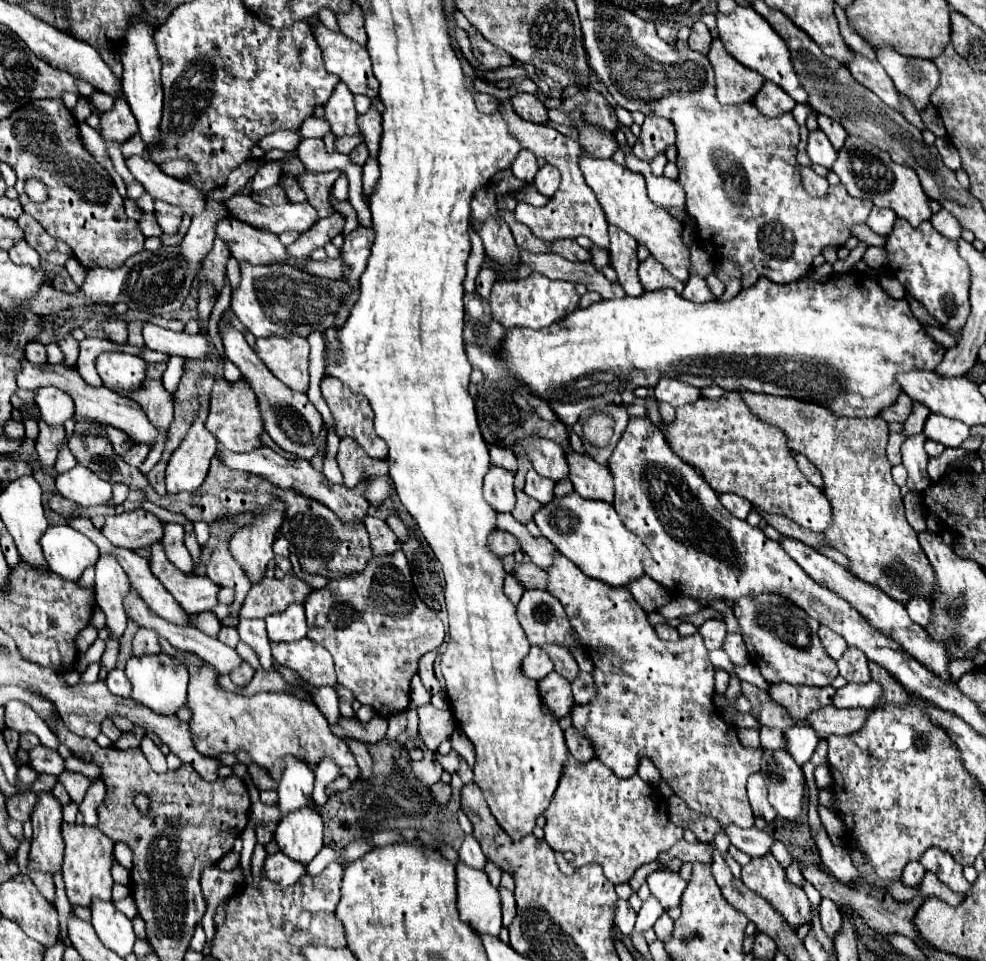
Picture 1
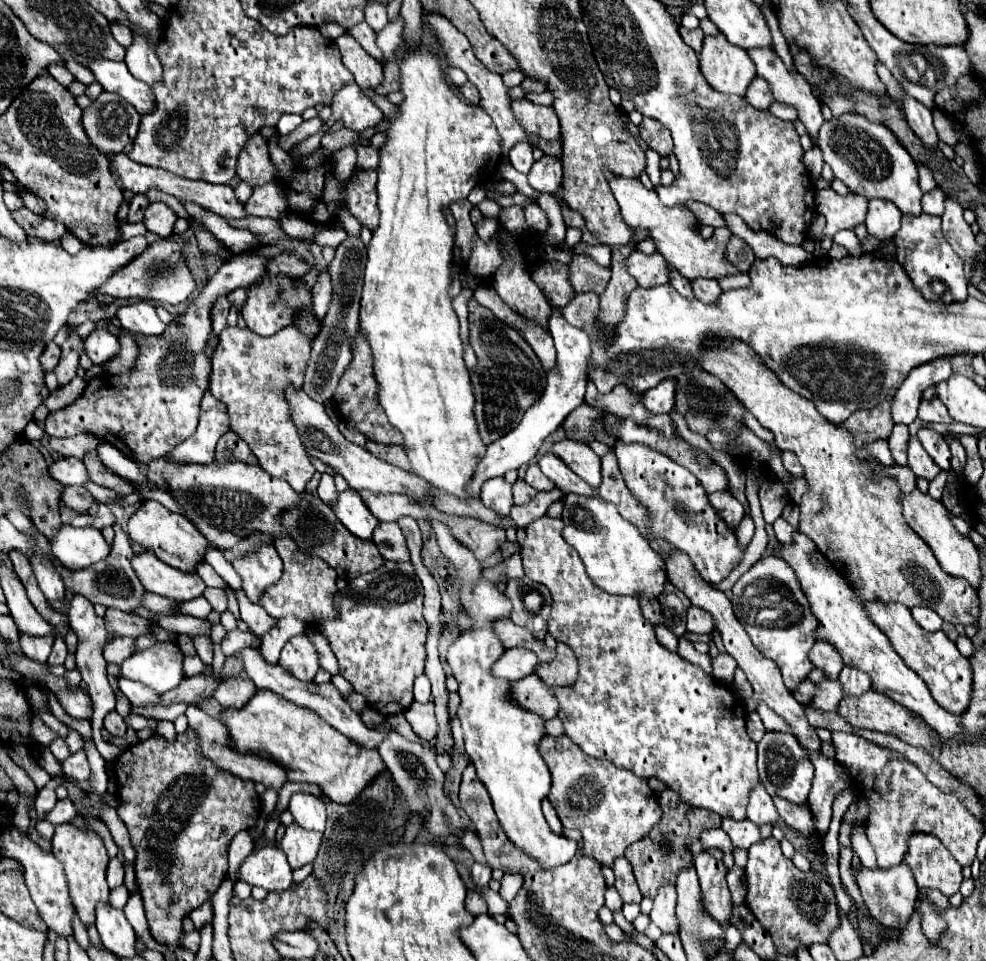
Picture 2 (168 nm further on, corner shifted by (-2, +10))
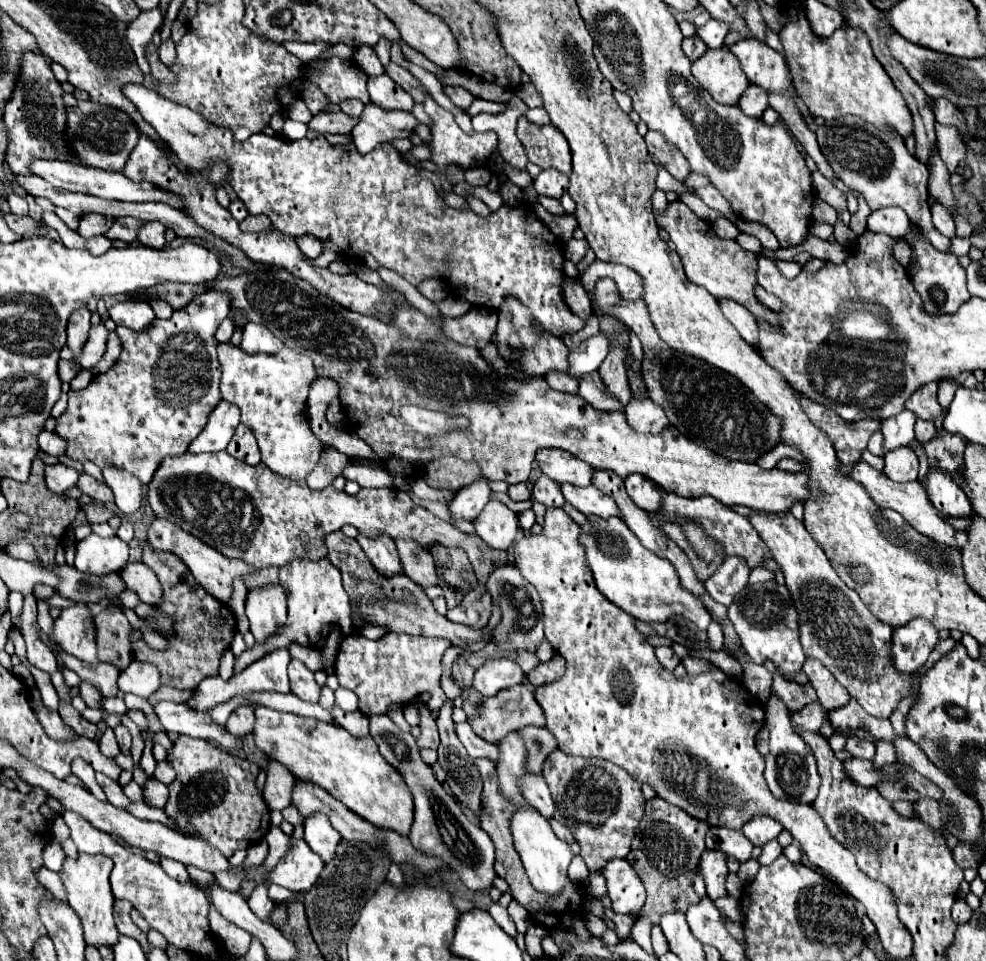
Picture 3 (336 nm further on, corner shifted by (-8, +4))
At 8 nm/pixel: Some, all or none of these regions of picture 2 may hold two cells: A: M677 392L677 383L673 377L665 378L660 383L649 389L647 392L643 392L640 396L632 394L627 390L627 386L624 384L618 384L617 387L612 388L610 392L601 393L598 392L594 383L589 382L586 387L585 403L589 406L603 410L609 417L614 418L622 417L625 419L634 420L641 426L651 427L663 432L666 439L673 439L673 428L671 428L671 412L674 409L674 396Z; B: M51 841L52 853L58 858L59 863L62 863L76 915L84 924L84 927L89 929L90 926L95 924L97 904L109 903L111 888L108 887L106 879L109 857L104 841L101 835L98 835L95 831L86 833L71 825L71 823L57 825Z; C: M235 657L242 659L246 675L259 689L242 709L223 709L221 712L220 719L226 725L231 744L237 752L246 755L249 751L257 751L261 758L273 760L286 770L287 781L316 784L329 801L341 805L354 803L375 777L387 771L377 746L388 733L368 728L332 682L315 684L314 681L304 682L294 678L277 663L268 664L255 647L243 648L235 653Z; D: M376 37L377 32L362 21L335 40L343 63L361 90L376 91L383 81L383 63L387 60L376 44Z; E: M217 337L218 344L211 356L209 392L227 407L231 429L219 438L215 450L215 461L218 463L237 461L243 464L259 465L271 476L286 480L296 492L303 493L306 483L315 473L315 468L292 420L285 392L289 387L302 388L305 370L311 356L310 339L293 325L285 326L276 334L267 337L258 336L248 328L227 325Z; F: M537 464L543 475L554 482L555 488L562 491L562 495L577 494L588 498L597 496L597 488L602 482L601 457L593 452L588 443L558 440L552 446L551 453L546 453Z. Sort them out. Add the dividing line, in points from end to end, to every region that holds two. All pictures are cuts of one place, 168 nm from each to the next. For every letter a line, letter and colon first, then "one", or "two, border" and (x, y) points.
A: two, border (640, 396), (640, 402), (648, 411), (669, 414)
B: one
C: two, border (259, 689), (268, 688), (298, 705), (310, 707), (354, 742), (369, 748), (376, 747)
D: two, border (347, 32), (367, 53), (382, 63)
E: two, border (230, 429), (235, 431), (245, 441), (246, 445), (255, 455), (257, 464)
F: two, border (550, 453), (559, 457), (582, 480), (596, 489)

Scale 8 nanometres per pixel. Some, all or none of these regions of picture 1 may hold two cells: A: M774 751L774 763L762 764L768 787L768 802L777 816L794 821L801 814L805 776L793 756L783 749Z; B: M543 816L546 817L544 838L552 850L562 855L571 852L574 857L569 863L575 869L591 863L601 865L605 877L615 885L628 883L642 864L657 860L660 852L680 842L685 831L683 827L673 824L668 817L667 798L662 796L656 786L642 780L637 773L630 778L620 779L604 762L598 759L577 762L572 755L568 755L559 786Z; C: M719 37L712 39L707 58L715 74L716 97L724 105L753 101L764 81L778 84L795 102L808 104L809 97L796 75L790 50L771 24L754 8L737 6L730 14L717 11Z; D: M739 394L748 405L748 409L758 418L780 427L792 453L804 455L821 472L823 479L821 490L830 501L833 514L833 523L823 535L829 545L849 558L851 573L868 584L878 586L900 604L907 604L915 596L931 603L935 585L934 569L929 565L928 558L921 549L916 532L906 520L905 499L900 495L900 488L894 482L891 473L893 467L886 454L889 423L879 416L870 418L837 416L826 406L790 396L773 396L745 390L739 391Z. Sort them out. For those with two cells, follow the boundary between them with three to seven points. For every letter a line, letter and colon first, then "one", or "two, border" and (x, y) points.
A: one
B: one
C: two, border (719, 37), (723, 46), (731, 55), (743, 65), (757, 71), (766, 80)
D: one

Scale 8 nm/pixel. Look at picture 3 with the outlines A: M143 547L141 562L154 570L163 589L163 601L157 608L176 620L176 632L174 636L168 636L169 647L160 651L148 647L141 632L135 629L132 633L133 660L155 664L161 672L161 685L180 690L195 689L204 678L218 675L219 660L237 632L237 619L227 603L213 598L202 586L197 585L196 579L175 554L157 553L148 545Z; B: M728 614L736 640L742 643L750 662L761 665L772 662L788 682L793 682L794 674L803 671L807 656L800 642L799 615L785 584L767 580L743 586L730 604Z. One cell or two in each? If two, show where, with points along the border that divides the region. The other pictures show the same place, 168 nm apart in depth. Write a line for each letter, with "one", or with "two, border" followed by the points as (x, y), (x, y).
A: one
B: one

